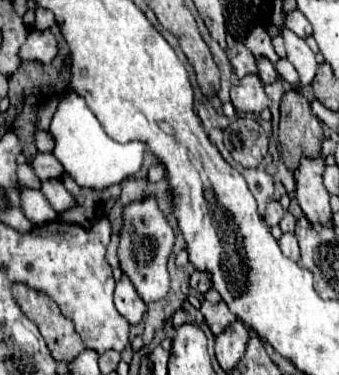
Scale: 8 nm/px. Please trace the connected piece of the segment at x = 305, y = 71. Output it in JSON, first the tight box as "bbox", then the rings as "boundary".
{"bbox":[283,30,317,86],"boundary":[[[283,30],[285,36],[285,50],[287,50],[287,60],[295,66],[299,78],[301,78],[301,86],[311,84],[315,72],[317,72],[317,60],[315,54],[311,52],[311,48],[305,44],[303,38],[295,36],[291,30]]]}

